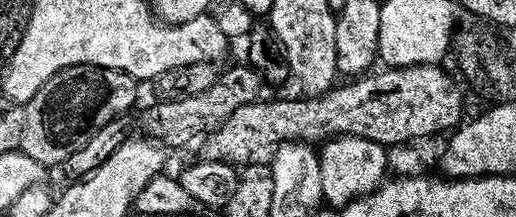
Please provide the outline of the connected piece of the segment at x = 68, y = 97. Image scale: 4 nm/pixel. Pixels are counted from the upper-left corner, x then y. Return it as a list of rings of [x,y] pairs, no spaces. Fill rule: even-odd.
[[[96,66],[69,68],[56,74],[40,89],[36,98],[25,105],[26,125],[21,151],[46,170],[52,170],[57,164],[69,165],[72,154],[80,154],[104,126],[123,119],[127,115],[125,112],[133,110],[138,88],[139,81],[128,74]]]

